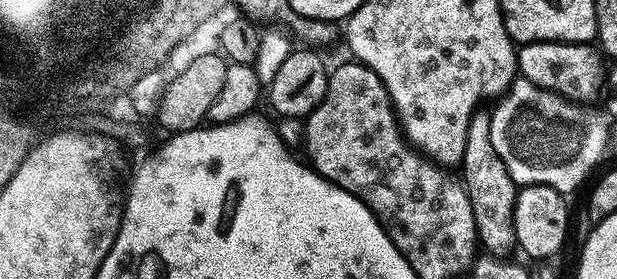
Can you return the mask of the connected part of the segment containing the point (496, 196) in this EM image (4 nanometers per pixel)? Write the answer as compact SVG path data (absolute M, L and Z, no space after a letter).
M477 111L471 116L461 162L462 169L461 184L467 190L467 198L473 207L473 219L482 252L492 257L510 258L511 252L516 252L517 249L513 227L517 186L515 180L509 175L505 163L501 163L501 155L497 155L497 147L493 147L490 112Z

